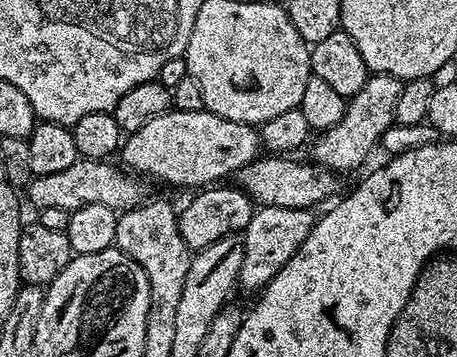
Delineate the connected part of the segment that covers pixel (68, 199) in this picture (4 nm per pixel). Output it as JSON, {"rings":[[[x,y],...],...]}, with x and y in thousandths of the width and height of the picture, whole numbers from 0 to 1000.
{"rings":[[[173,443],[162,462],[153,462],[153,473],[136,473],[136,485],[77,493],[59,521],[57,543],[79,585],[144,585],[155,597],[179,585],[179,574],[232,574],[269,597],[309,566],[306,524],[295,507],[300,510],[269,465],[252,454]]]}

